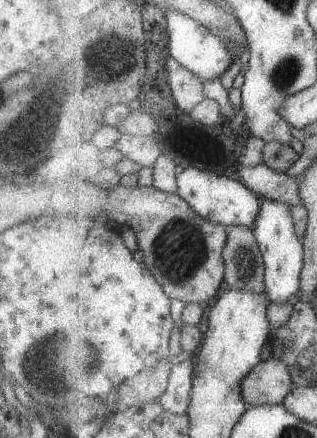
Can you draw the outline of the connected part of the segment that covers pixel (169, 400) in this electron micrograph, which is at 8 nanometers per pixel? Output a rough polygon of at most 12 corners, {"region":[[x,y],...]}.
{"region":[[194,359],[172,367],[158,403],[186,415],[192,401]]}

